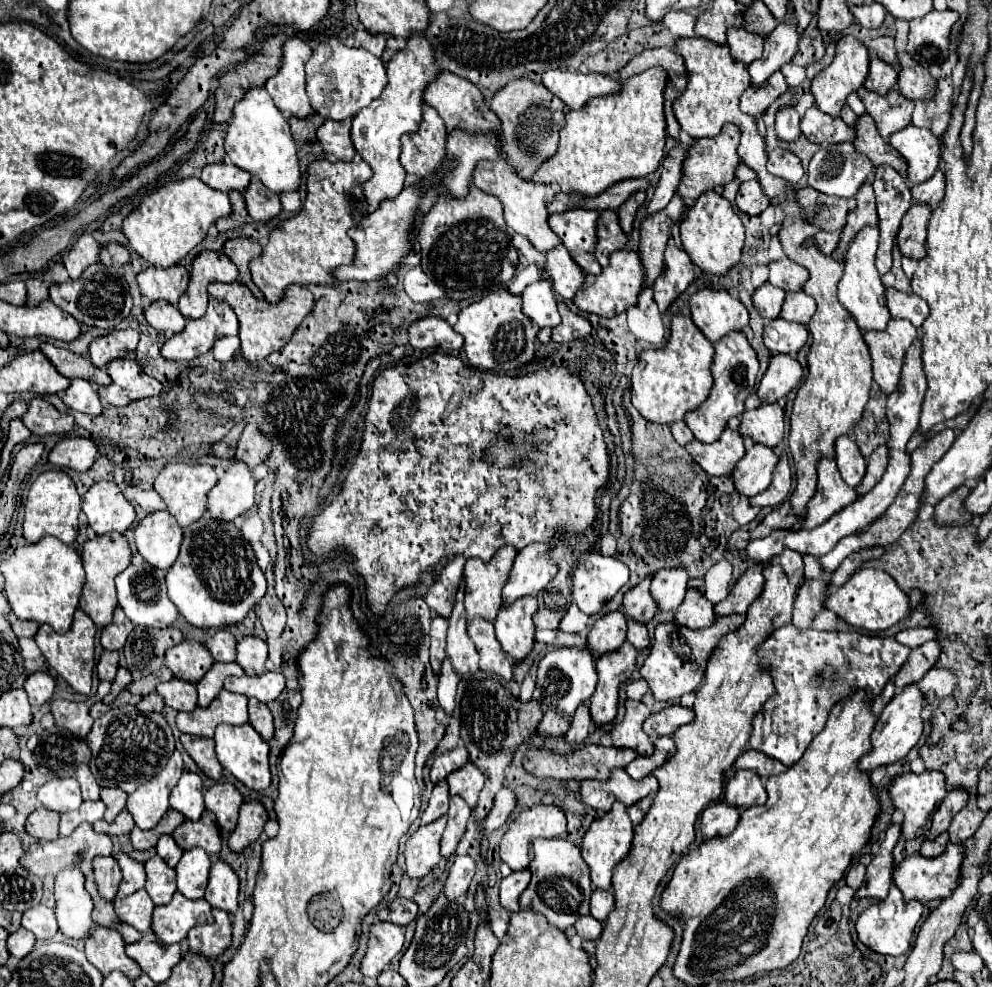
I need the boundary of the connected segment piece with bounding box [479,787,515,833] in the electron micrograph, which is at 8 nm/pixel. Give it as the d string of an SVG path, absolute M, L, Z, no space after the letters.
M509 787L499 789L497 795L495 795L495 799L493 799L493 807L491 807L489 815L485 817L485 821L479 823L479 829L483 833L491 833L491 831L499 829L507 821L509 813L513 809L515 809L515 793Z

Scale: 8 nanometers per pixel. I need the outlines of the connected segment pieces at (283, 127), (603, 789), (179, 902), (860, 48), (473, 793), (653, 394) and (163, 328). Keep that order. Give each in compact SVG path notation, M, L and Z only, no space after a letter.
M249 87L245 97L233 107L233 117L225 133L225 153L233 165L255 175L273 193L299 189L299 159L289 123L263 87Z
M623 769L613 771L611 777L605 781L597 781L597 779L579 781L581 799L599 811L611 809L615 799L621 801L625 807L629 807L645 795L655 795L657 789L659 789L659 785L653 775L635 781Z
M179 891L173 893L173 899L167 905L153 909L151 931L163 943L179 943L187 937L187 931L203 921L209 921L211 905L205 899L191 901Z
M843 35L835 43L833 63L827 65L811 81L811 93L815 97L815 107L819 107L823 113L839 115L841 109L843 109L843 105L847 103L847 95L851 91L857 91L859 87L863 87L863 81L865 81L867 73L869 73L869 51L867 51L867 47L859 39L855 39L853 35Z
M467 761L461 769L449 773L449 777L447 777L451 795L461 795L469 807L477 805L483 781L485 781L485 777L483 777L481 769L477 769L477 765L473 765L471 761Z
M675 315L671 321L671 337L661 349L643 349L631 377L631 401L633 407L653 423L683 421L685 413L701 405L713 385L711 377L713 345L695 327L691 317Z
M153 301L145 309L145 319L159 333L177 333L187 323L187 319L181 315L181 311L175 305L169 305L167 301Z

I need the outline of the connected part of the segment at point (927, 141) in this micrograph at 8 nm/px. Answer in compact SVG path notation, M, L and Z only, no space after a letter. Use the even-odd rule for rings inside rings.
M905 127L887 139L907 161L907 181L917 185L933 177L939 157L941 141L929 131L919 127Z

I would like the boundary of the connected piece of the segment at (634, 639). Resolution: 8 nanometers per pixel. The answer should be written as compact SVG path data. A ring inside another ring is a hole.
M629 621L629 633L627 633L627 641L631 645L635 645L637 651L643 651L649 645L649 635L647 635L647 627L641 625L639 621Z

